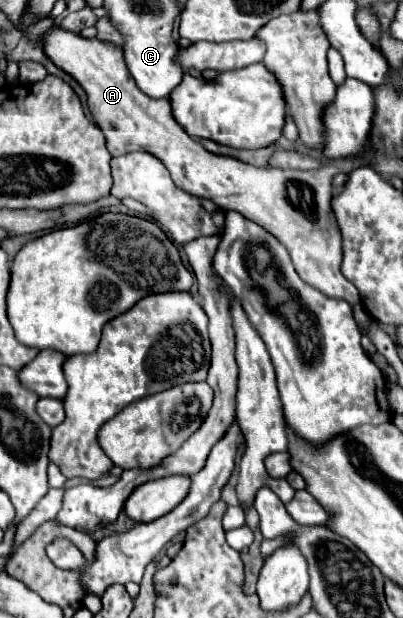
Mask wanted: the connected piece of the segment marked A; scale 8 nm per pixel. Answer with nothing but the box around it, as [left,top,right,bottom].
[23,18,359,304]

